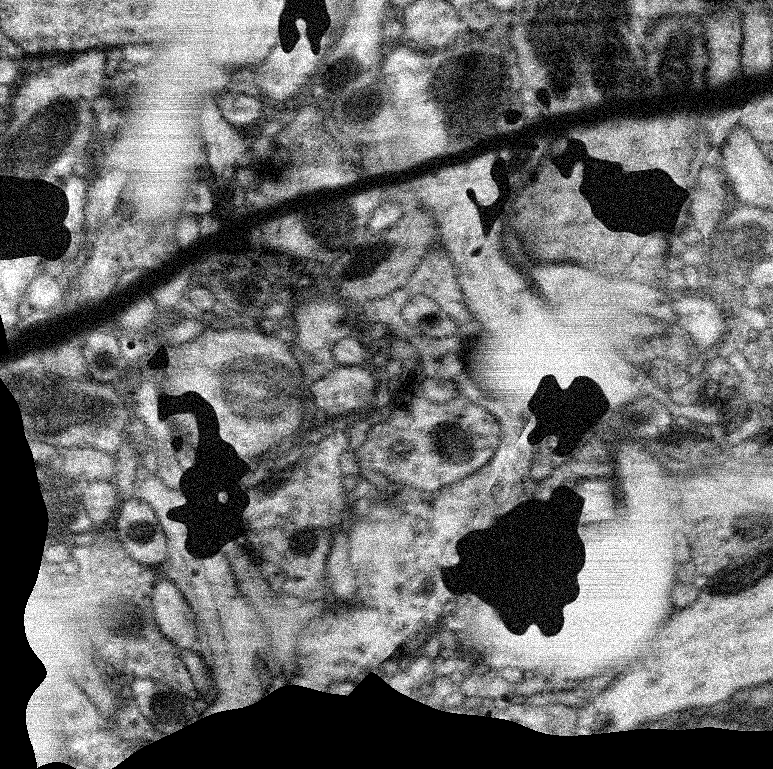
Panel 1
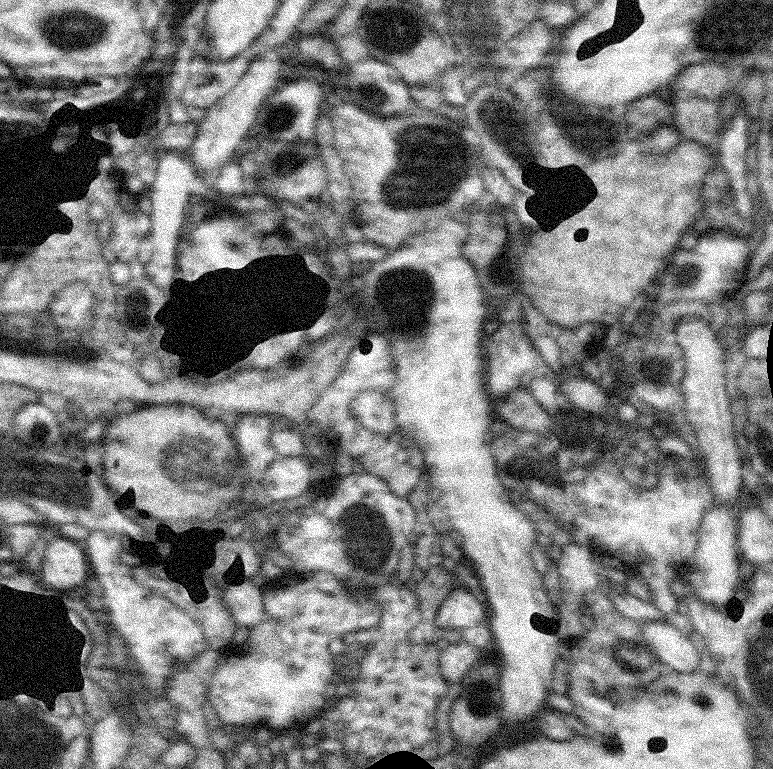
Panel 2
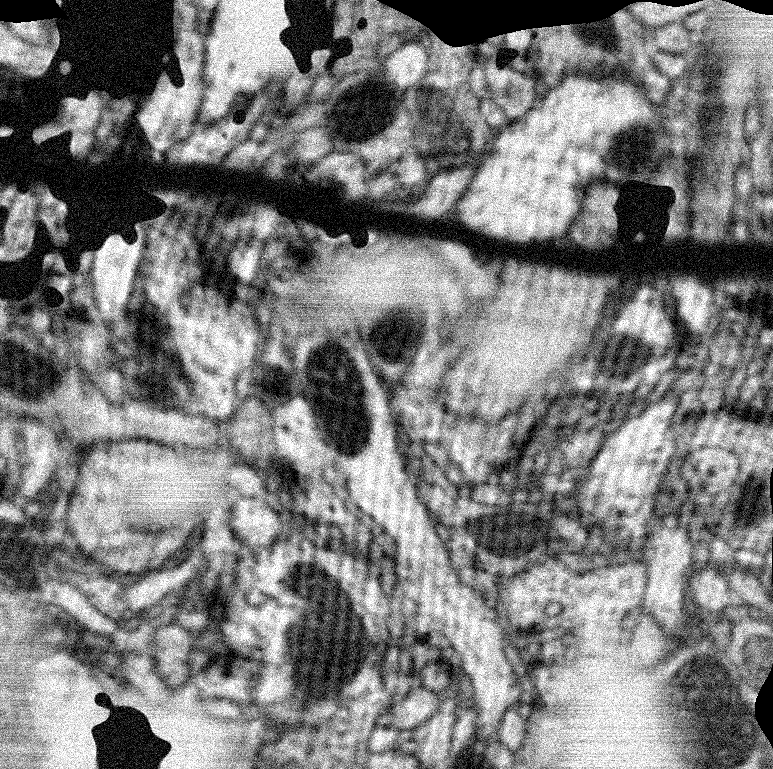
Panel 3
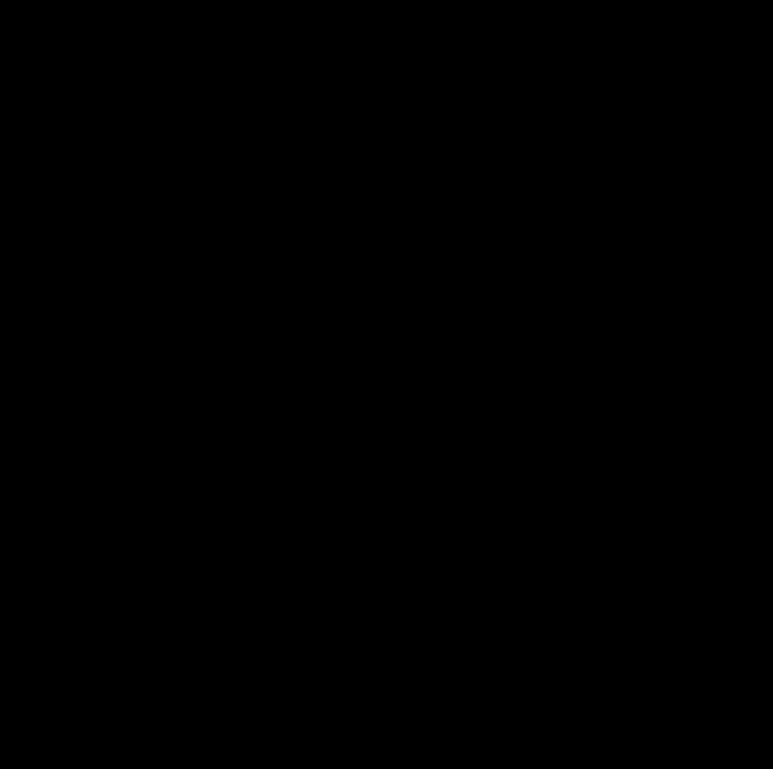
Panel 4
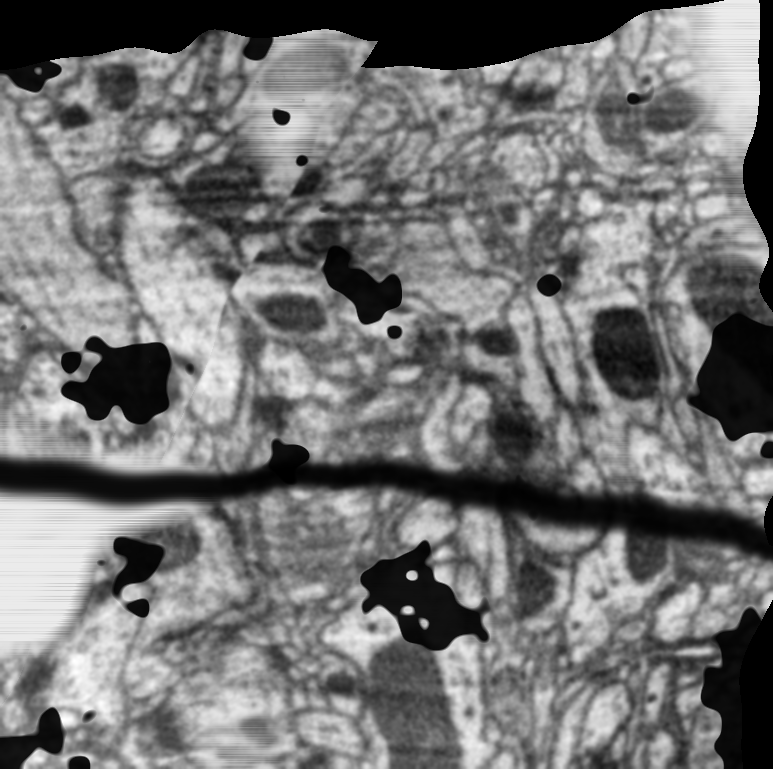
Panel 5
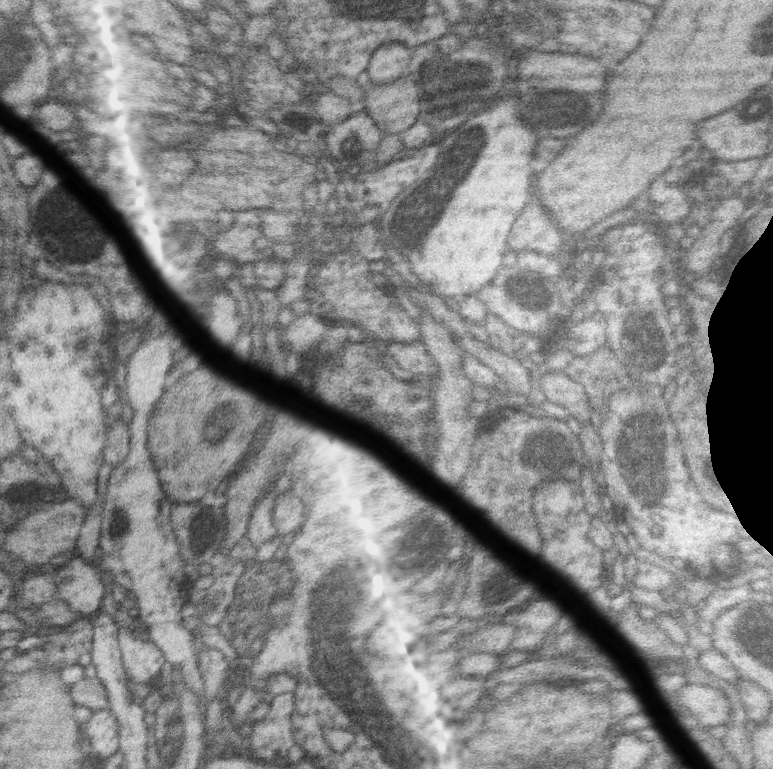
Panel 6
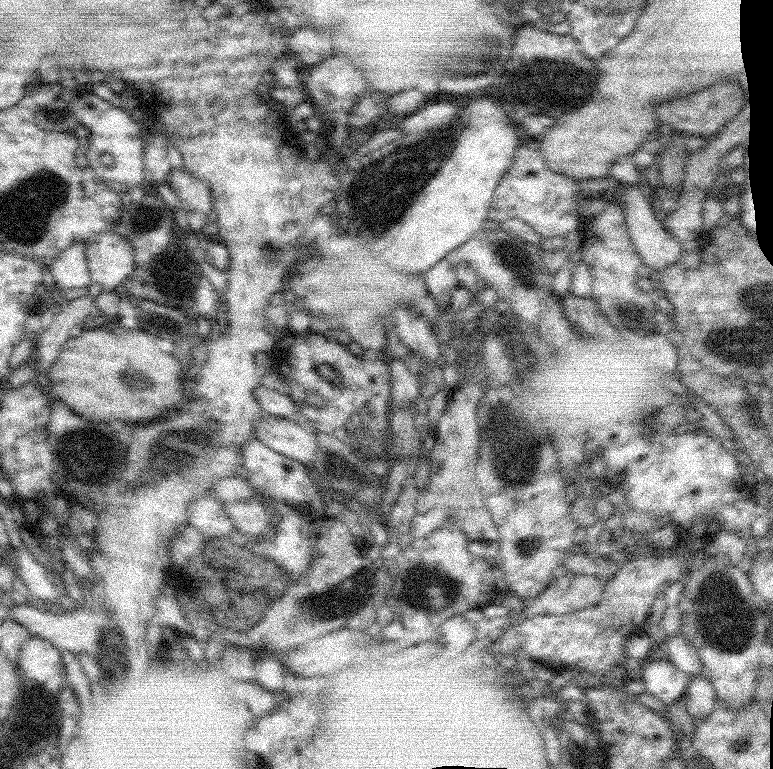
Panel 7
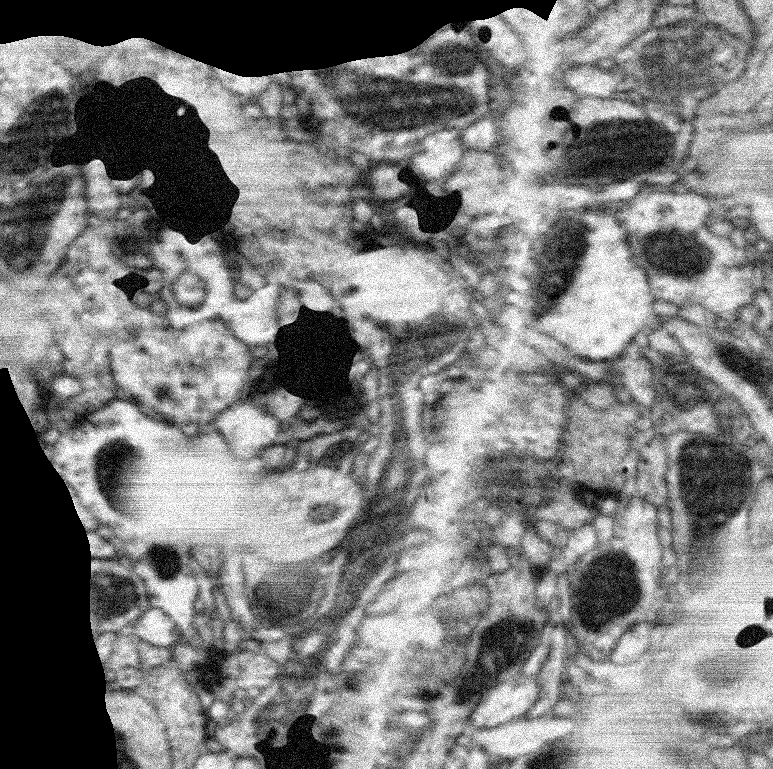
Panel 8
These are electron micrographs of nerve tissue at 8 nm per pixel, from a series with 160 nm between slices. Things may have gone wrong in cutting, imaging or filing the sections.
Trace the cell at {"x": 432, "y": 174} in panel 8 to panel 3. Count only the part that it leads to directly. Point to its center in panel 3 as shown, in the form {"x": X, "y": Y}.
{"x": 407, "y": 67}

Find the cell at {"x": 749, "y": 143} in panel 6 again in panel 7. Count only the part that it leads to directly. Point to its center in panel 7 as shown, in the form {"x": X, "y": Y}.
{"x": 704, "y": 113}

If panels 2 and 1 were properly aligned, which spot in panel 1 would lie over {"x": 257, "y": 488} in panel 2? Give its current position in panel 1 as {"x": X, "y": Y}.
{"x": 323, "y": 398}

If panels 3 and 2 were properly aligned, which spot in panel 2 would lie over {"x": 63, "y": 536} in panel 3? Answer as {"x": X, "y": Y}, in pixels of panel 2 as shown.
{"x": 111, "y": 477}

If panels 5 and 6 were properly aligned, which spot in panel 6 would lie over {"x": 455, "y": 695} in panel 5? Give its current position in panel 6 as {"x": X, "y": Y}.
{"x": 295, "y": 590}

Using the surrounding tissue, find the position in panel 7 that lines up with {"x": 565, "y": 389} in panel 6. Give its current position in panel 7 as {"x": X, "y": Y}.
{"x": 531, "y": 348}

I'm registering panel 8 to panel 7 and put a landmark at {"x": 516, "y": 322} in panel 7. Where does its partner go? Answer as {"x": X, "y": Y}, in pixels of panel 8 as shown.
{"x": 721, "y": 389}

